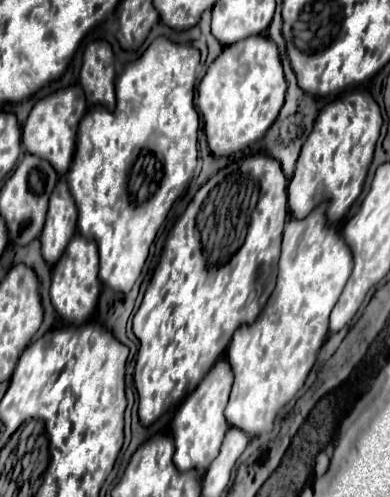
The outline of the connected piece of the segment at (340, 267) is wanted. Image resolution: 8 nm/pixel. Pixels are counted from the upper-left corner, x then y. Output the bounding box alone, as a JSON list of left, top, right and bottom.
[224,203,352,439]

